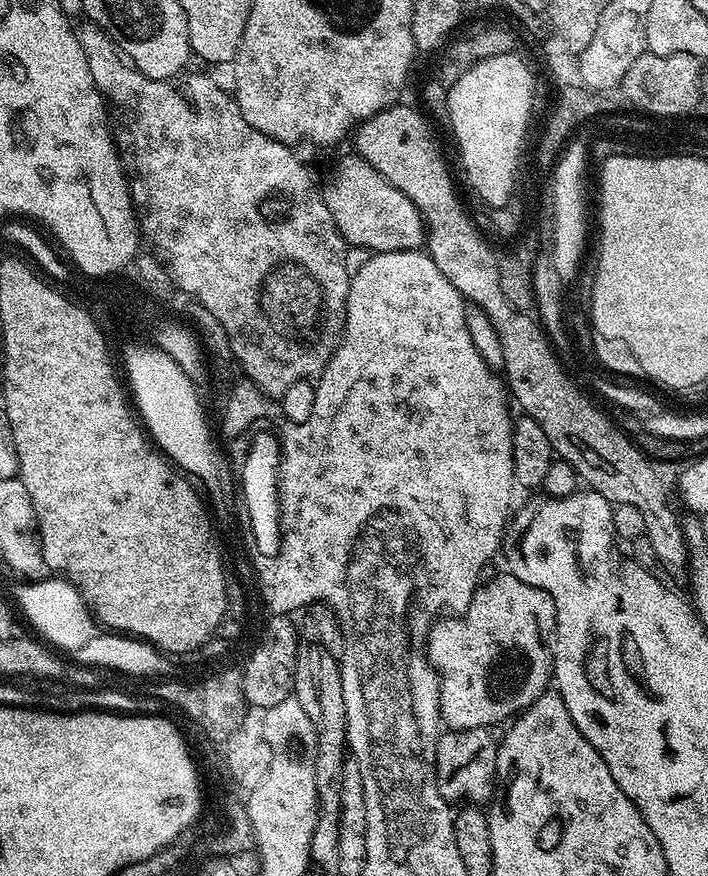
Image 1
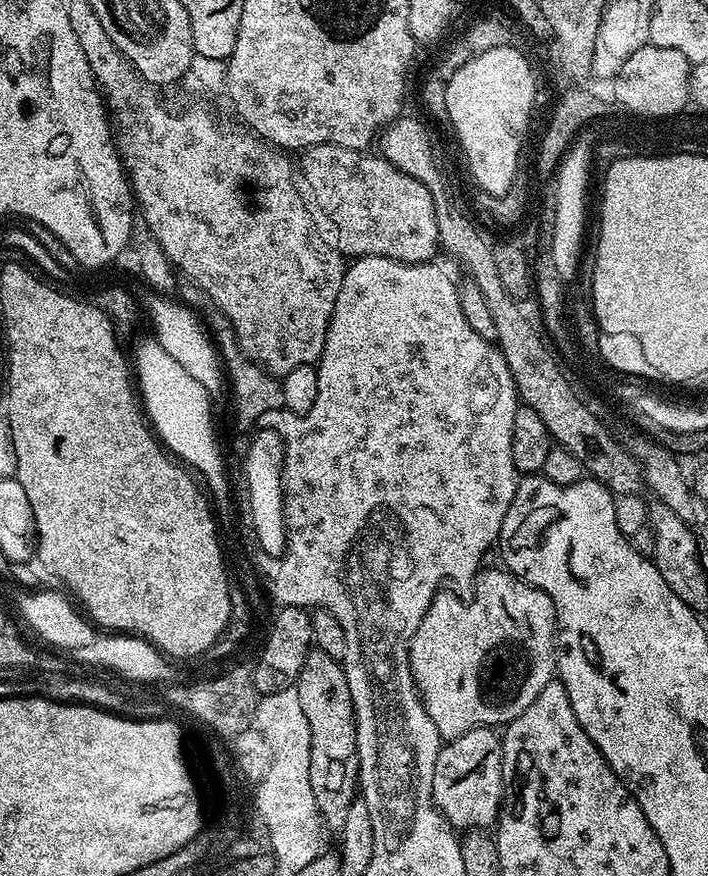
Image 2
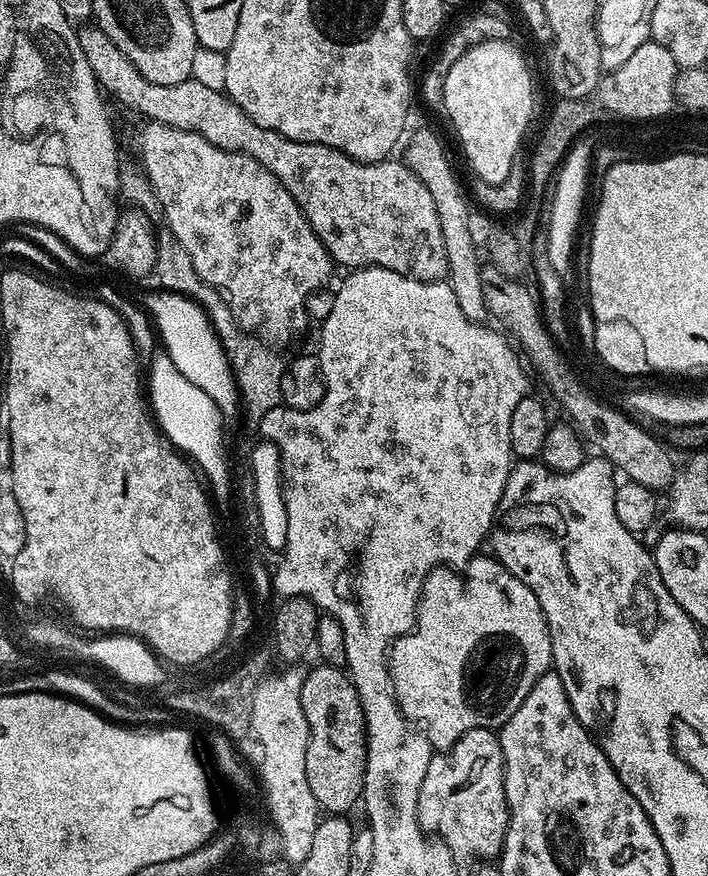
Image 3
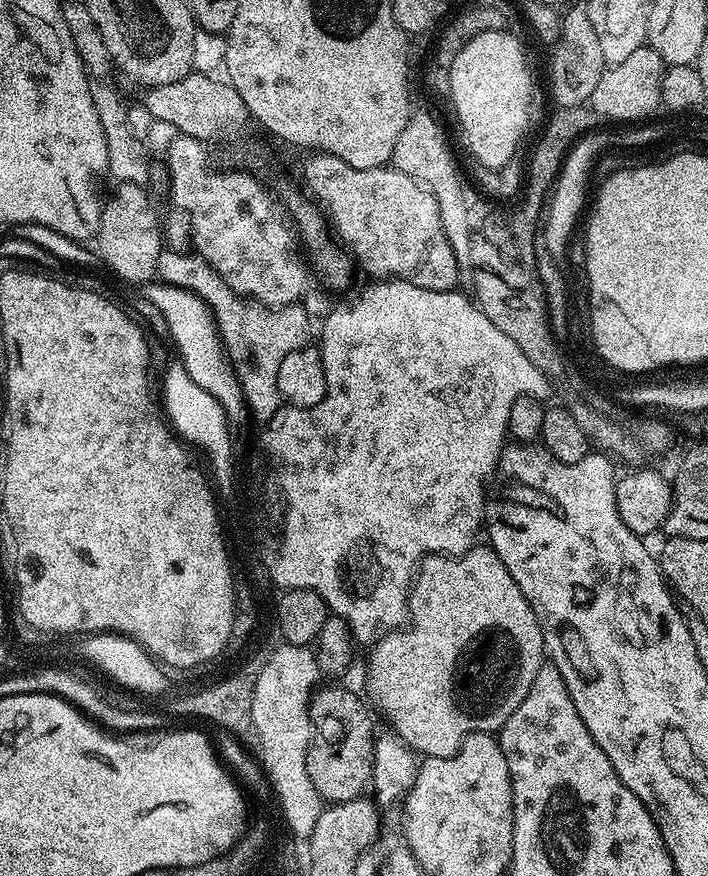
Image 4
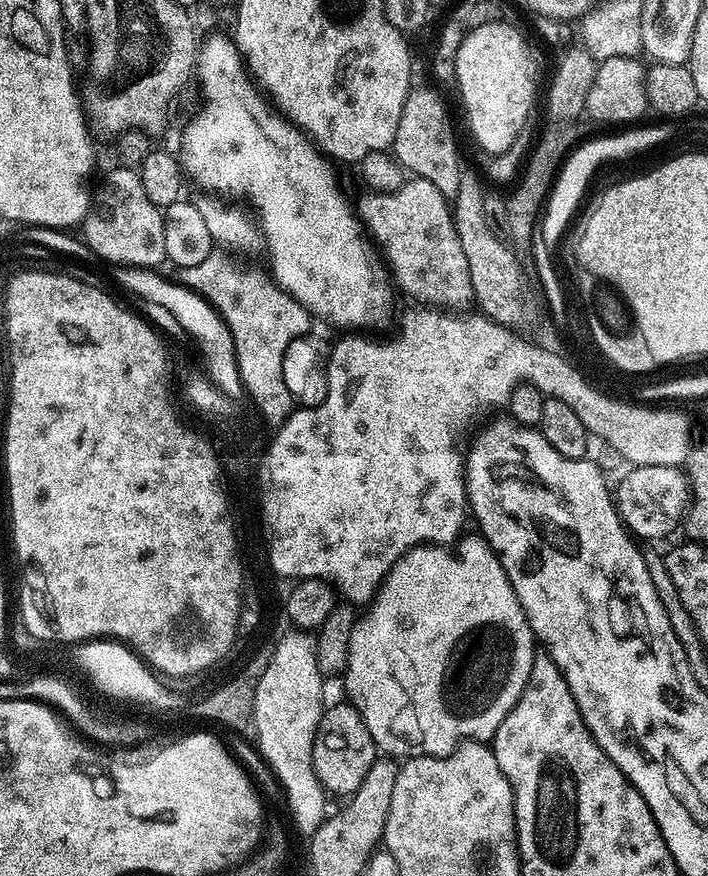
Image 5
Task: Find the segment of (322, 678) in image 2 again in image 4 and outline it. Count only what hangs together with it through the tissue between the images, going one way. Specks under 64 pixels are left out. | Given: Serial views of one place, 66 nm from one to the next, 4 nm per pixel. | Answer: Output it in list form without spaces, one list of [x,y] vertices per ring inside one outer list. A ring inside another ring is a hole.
[[[328,682],[325,688],[324,685],[317,687],[308,707],[312,715],[312,743],[306,754],[306,774],[310,774],[310,782],[314,782],[314,790],[321,801],[328,804],[359,800],[365,795],[372,778],[376,749],[372,716],[365,697],[336,684],[339,683]]]

